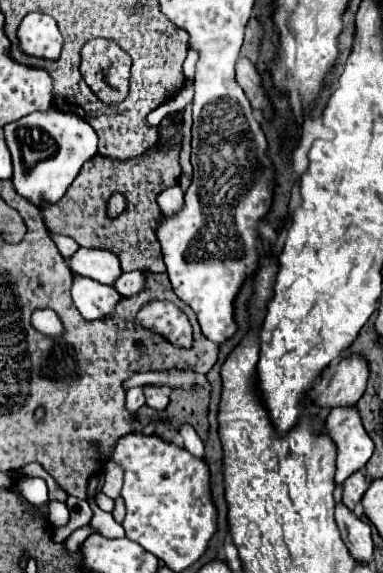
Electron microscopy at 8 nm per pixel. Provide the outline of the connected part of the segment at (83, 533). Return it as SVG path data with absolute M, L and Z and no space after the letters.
M85 525L85 527L81 527L81 529L77 529L77 531L73 531L71 533L71 537L67 539L67 551L77 551L77 547L91 535L91 533L95 533L95 529L91 527L91 525Z

